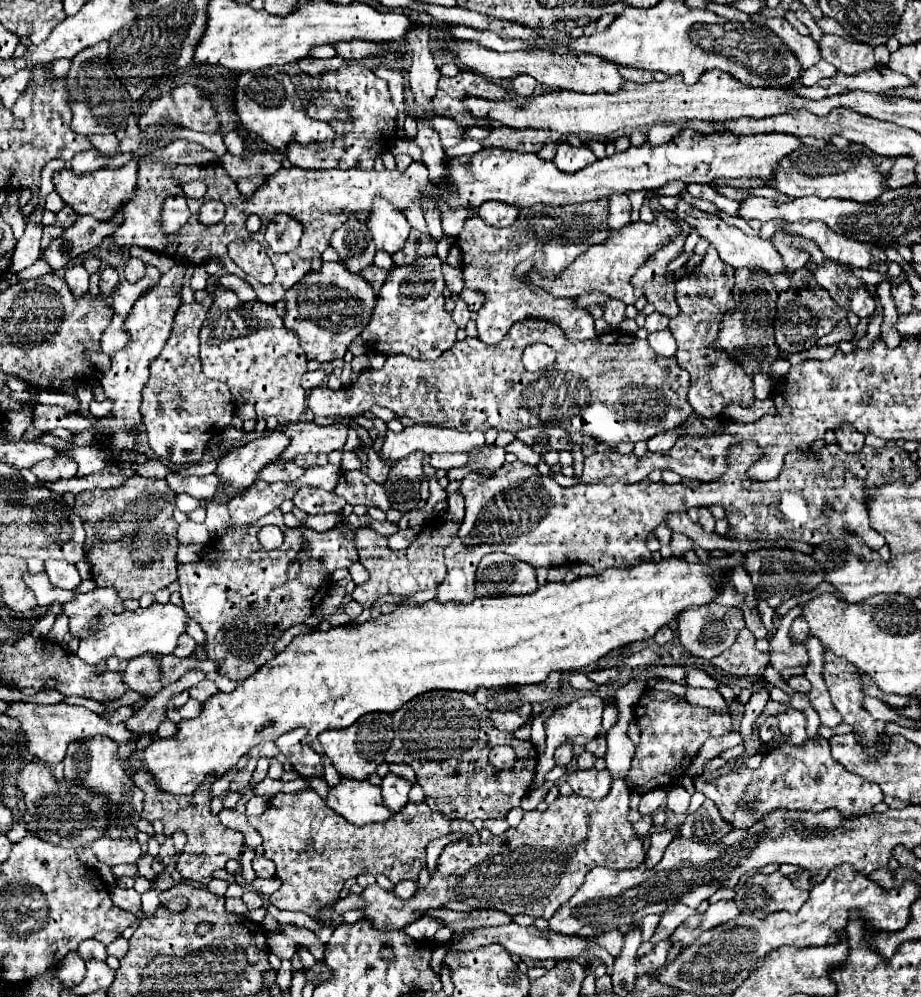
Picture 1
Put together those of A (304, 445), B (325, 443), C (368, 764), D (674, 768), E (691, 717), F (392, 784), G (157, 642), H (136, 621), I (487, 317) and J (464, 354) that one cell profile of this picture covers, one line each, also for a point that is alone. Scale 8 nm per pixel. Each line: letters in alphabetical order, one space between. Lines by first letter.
A B
C
D E
F
G H
I
J

